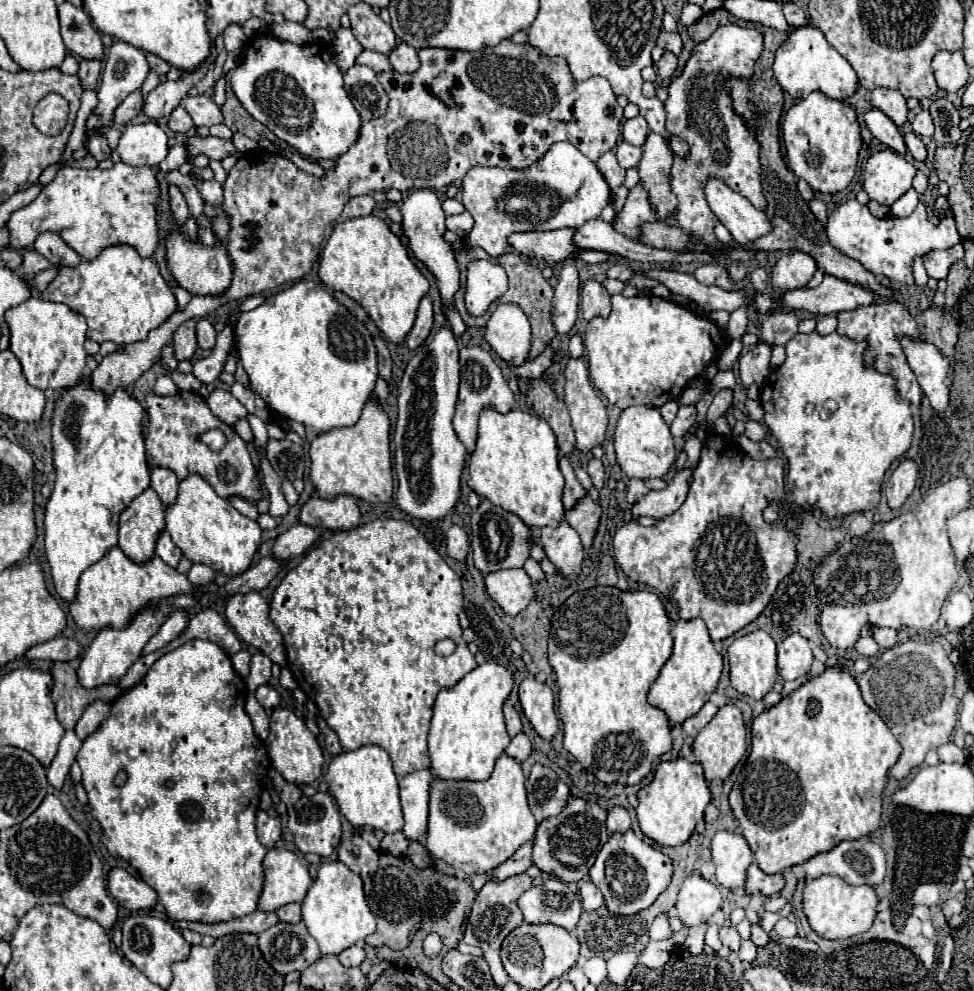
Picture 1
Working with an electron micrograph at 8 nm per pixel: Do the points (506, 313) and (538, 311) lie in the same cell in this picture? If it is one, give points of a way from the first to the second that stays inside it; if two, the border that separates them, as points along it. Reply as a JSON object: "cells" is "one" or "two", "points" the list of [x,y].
{"cells":"two","points":[[507,303],[516,303],[528,315],[528,318],[531,321],[531,348],[529,351],[527,361]]}

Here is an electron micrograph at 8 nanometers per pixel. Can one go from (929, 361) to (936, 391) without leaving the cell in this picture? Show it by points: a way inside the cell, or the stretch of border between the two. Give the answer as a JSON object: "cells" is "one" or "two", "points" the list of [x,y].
{"cells":"one","points":[[936,376]]}

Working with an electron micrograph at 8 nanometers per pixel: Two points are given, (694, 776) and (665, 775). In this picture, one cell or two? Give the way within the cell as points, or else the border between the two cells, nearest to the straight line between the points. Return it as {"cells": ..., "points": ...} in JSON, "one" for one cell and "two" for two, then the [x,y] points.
{"cells":"one","points":[[691,774],[680,783]]}

